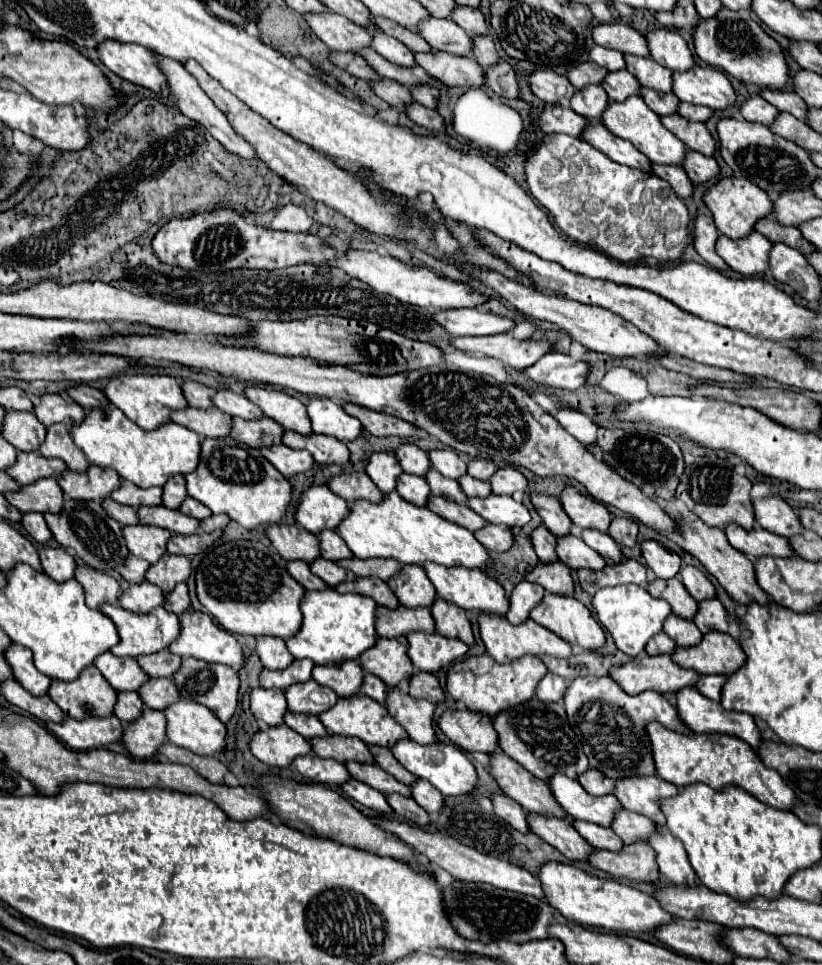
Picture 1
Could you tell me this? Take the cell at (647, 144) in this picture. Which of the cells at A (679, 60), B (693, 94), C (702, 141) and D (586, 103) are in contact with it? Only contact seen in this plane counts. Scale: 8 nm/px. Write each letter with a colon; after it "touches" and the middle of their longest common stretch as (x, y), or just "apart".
A: apart
B: apart
C: touches (672, 133)
D: touches (603, 109)

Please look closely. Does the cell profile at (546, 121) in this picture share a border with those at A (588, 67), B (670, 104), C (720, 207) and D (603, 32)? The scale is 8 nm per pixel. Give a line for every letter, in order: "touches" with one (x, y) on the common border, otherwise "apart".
A: apart
B: apart
C: apart
D: apart

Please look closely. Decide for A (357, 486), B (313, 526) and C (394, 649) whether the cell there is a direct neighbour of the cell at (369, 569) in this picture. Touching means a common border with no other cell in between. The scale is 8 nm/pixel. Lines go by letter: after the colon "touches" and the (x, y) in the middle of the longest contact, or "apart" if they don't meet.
A: apart
B: apart
C: apart

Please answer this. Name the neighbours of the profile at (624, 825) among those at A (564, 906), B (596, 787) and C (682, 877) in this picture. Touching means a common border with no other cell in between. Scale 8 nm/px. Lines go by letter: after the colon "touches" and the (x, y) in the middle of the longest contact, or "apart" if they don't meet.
A: apart
B: apart
C: touches (652, 832)

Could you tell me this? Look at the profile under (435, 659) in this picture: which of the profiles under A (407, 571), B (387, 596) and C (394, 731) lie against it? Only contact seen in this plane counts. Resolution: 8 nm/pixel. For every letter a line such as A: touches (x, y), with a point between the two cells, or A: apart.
A: apart
B: apart
C: apart

